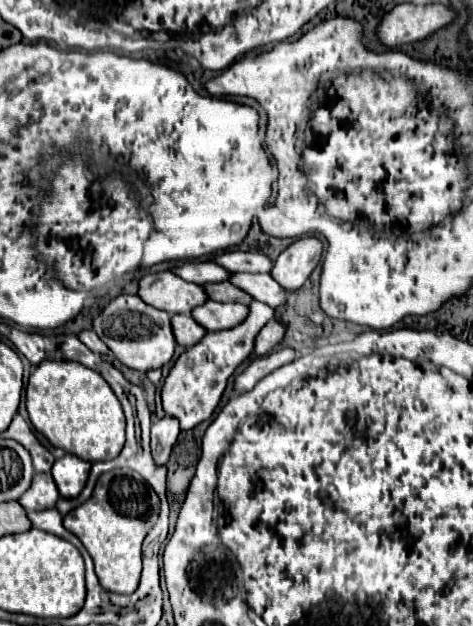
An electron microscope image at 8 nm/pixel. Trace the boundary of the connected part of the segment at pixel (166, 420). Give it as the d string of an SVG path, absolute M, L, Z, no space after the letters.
M164 416L152 424L152 456L156 464L166 466L172 446L180 434L180 424L174 416Z

